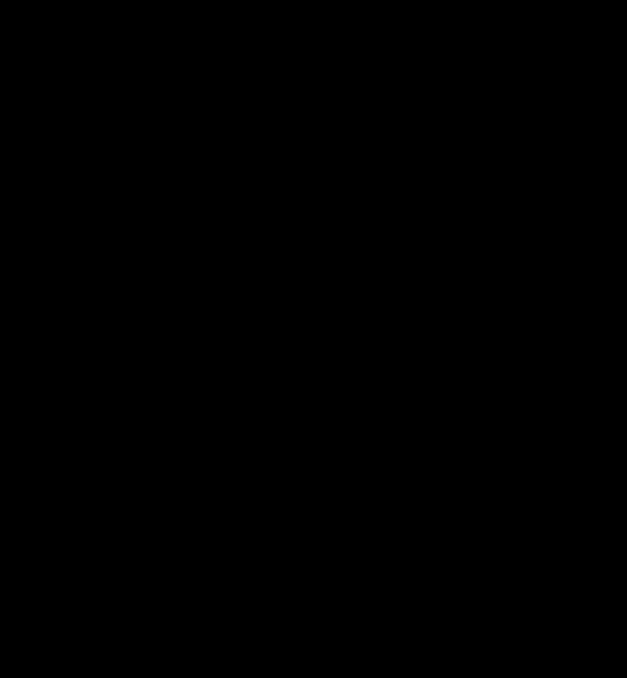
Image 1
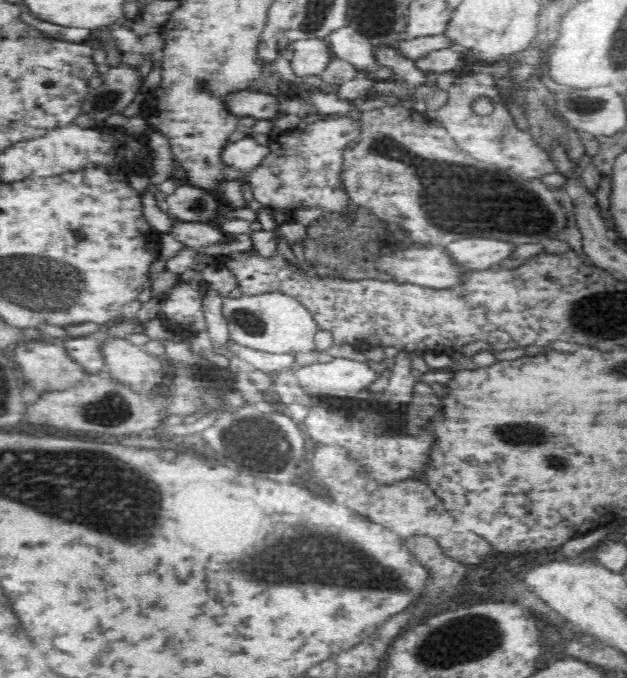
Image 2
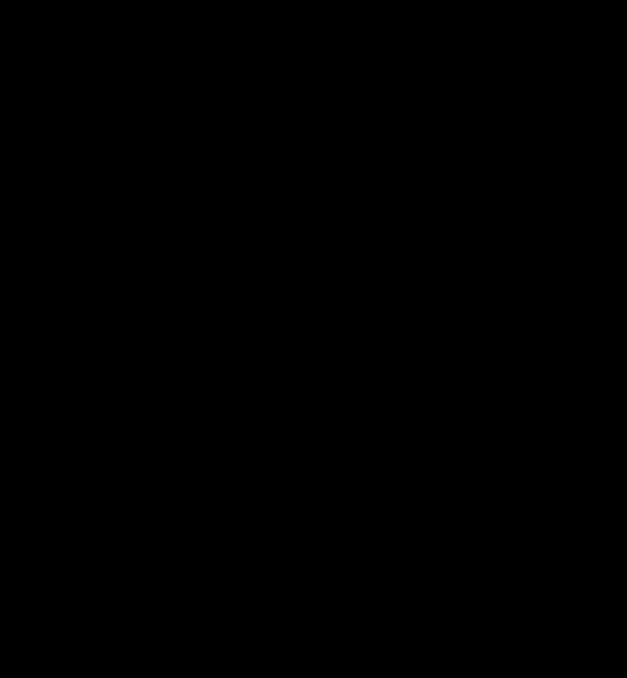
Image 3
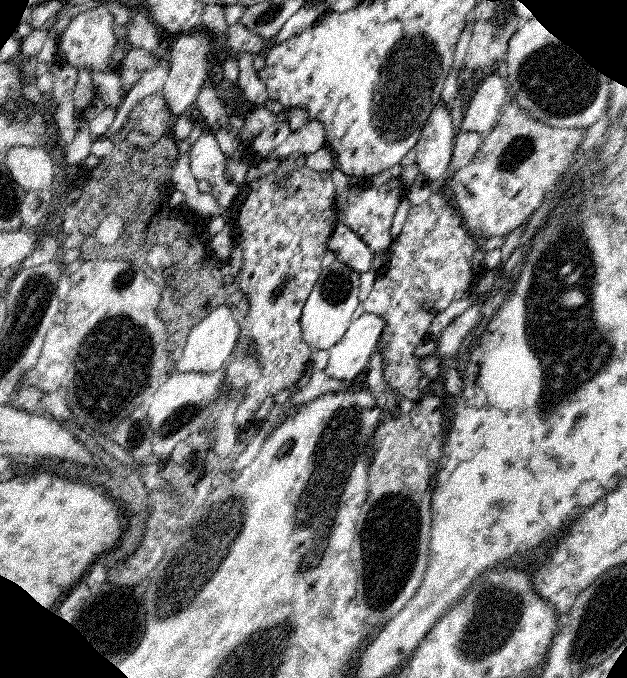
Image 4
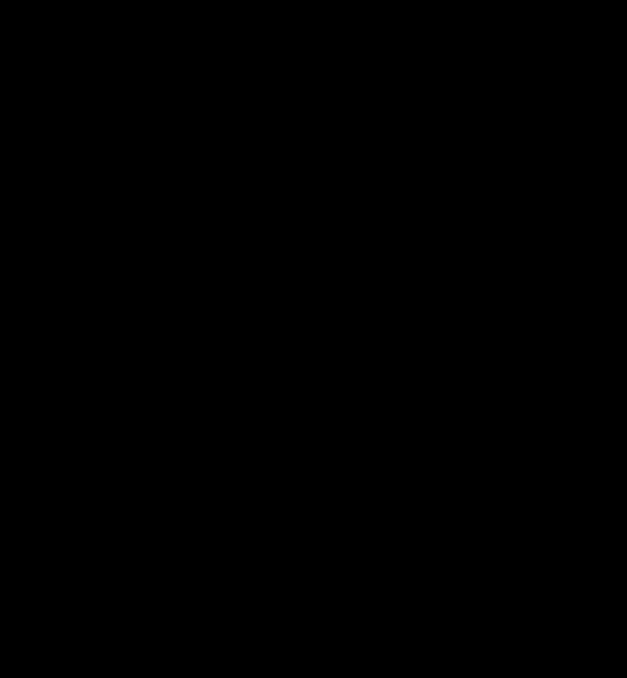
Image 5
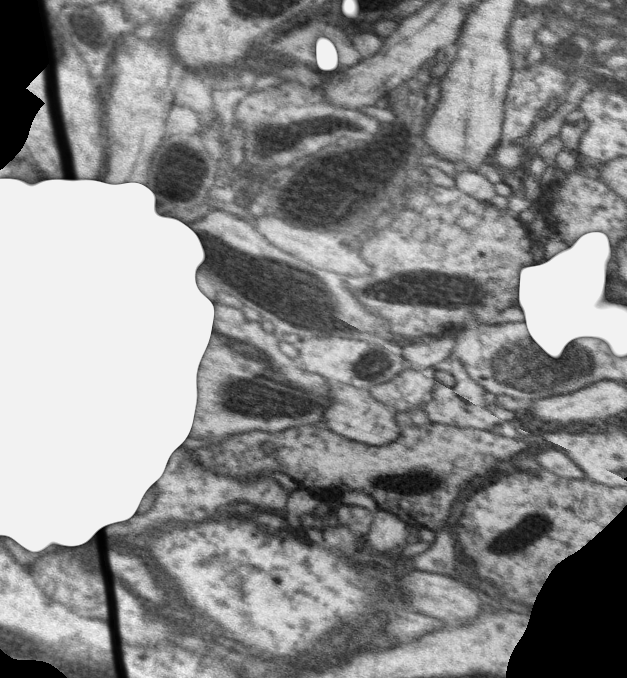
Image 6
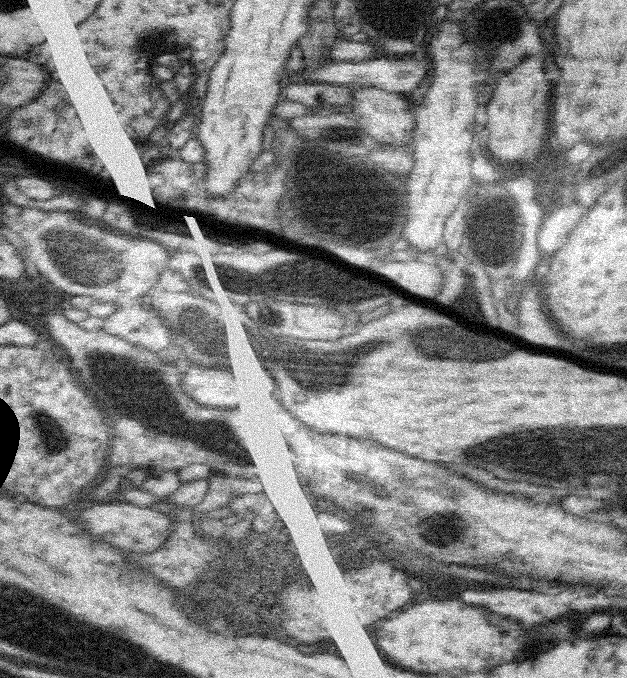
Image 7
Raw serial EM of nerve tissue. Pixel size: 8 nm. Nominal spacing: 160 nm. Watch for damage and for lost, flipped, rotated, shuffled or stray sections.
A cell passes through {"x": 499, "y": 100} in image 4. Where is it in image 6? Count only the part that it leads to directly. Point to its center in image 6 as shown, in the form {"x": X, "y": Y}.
{"x": 615, "y": 451}

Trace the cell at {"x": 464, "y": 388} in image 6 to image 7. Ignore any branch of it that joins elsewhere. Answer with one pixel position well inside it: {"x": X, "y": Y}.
{"x": 137, "y": 324}

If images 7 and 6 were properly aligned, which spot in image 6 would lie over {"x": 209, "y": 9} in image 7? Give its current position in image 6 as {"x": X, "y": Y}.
{"x": 537, "y": 68}

